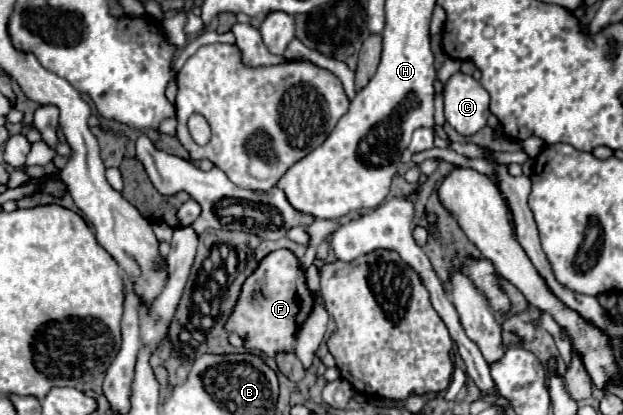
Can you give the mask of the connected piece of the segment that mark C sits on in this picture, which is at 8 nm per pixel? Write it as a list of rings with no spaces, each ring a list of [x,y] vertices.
[[[462,71],[454,73],[444,85],[444,115],[460,135],[474,135],[486,125],[488,101],[486,89]]]

